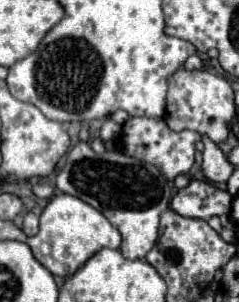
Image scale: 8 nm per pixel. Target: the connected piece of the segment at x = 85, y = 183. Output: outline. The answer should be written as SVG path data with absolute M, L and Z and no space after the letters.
M78 141L58 171L56 187L98 209L120 231L120 251L126 259L144 259L156 245L160 215L170 205L170 183L154 165L128 157L122 151L104 151L98 155L88 143Z

